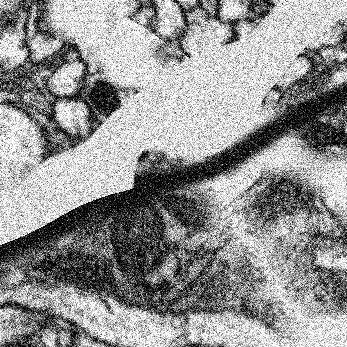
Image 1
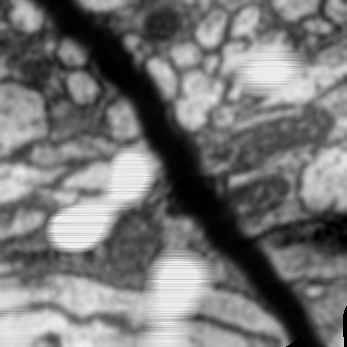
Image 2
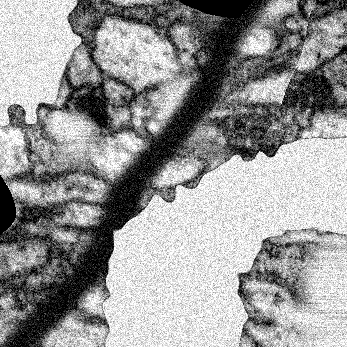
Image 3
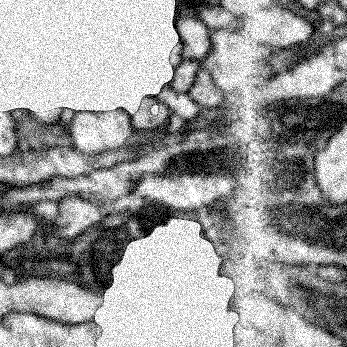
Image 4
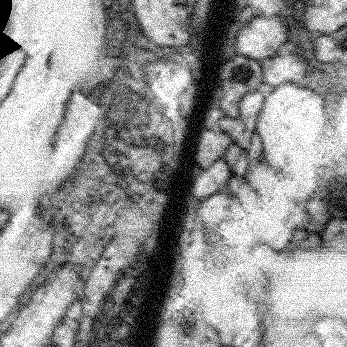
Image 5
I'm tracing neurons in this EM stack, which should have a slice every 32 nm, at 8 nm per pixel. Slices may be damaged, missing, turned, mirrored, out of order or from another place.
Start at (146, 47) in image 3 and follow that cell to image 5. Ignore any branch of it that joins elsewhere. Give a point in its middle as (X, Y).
(284, 125)

